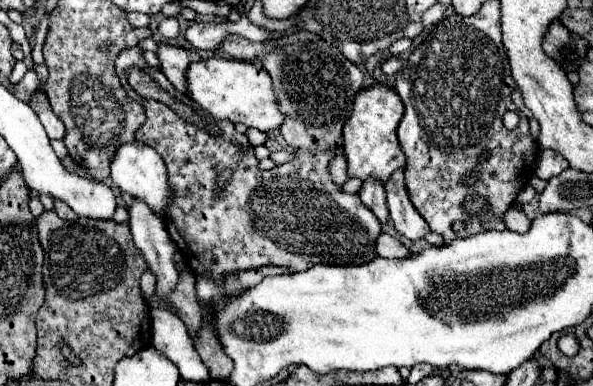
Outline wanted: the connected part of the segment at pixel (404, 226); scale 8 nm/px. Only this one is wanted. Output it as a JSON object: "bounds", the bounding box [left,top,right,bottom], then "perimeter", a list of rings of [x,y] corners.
{"bounds":[384,169,430,241],"perimeter":[[[398,169],[392,173],[392,177],[384,183],[386,195],[388,195],[388,211],[390,219],[394,221],[394,227],[398,233],[408,237],[410,241],[422,239],[430,229],[428,223],[422,219],[422,215],[414,209],[408,193],[406,193],[406,181],[404,171]]]}

